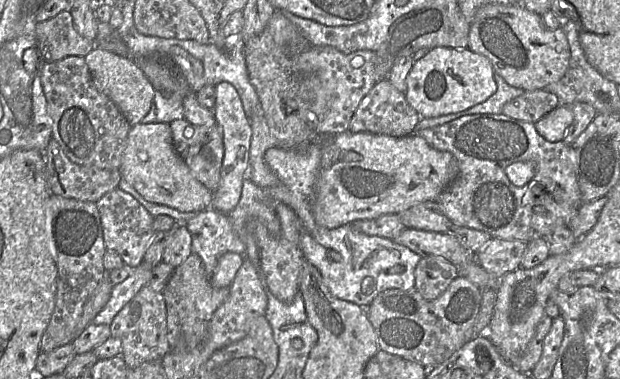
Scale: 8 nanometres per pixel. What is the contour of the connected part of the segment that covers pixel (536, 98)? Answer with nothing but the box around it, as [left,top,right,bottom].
[502,89,560,123]

